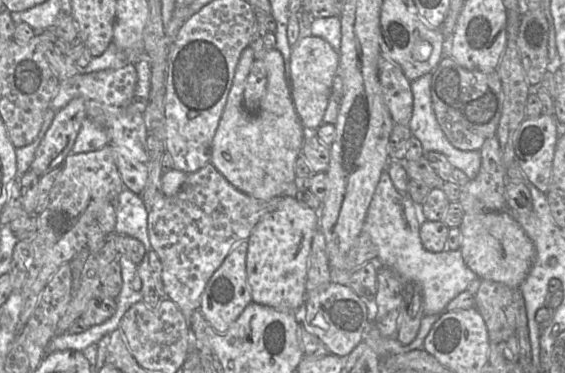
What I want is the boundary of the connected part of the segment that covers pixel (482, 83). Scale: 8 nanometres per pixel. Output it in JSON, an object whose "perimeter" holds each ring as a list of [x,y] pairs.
{"perimeter":[[[444,56],[431,75],[431,102],[447,139],[459,150],[479,151],[490,137],[495,136],[502,113],[503,91],[497,73],[468,70]]]}

